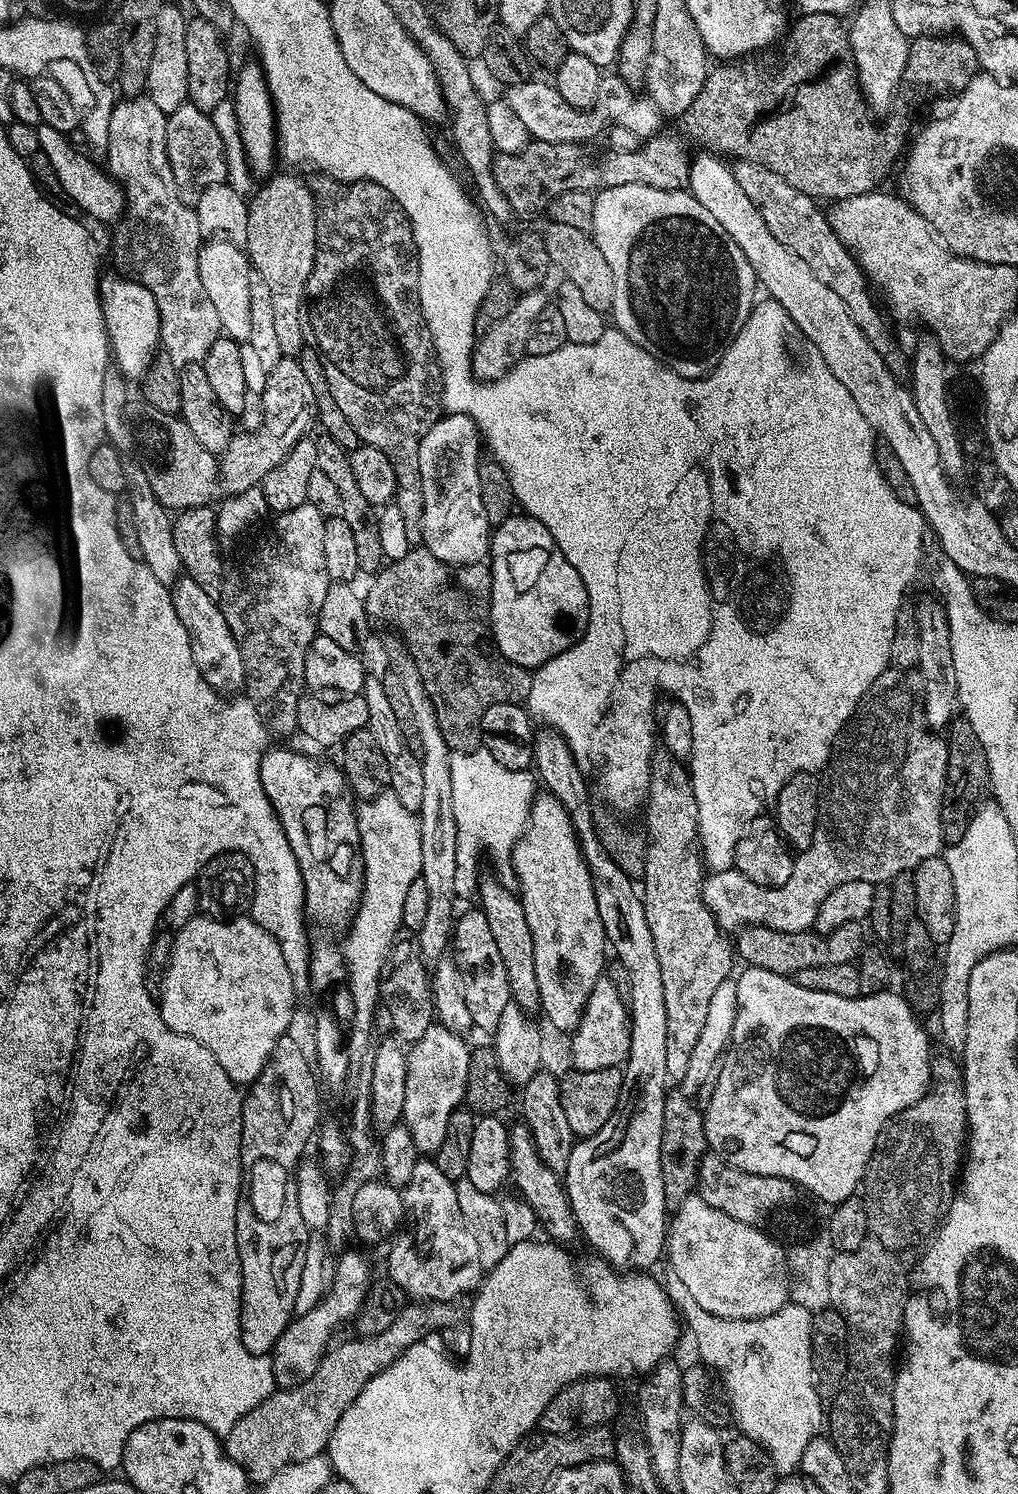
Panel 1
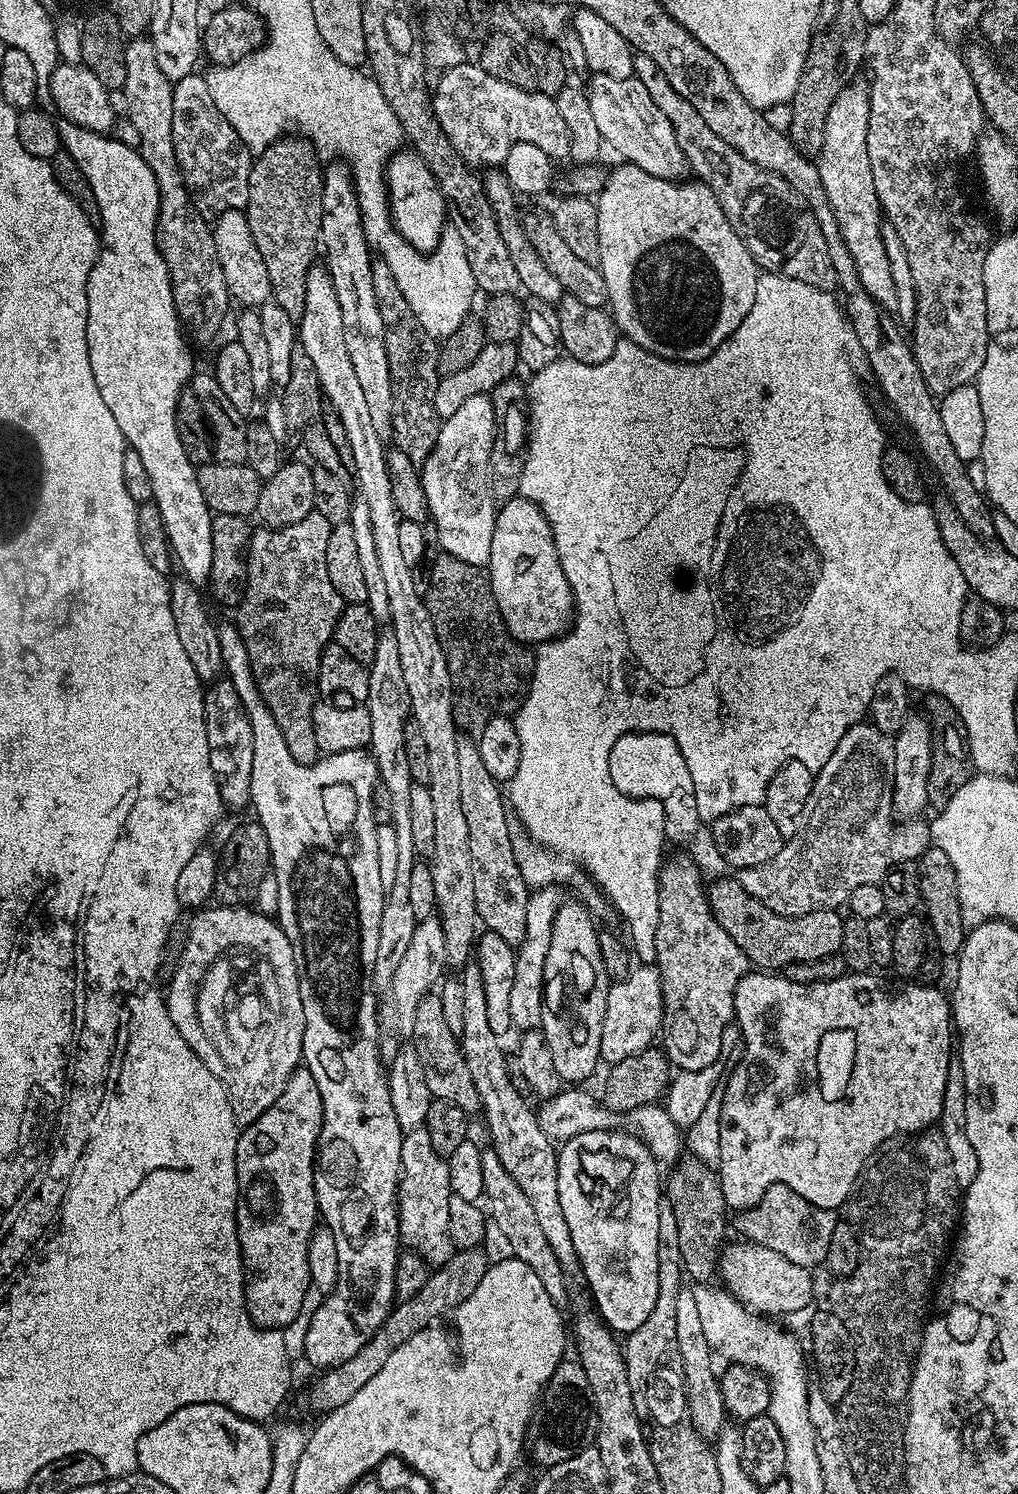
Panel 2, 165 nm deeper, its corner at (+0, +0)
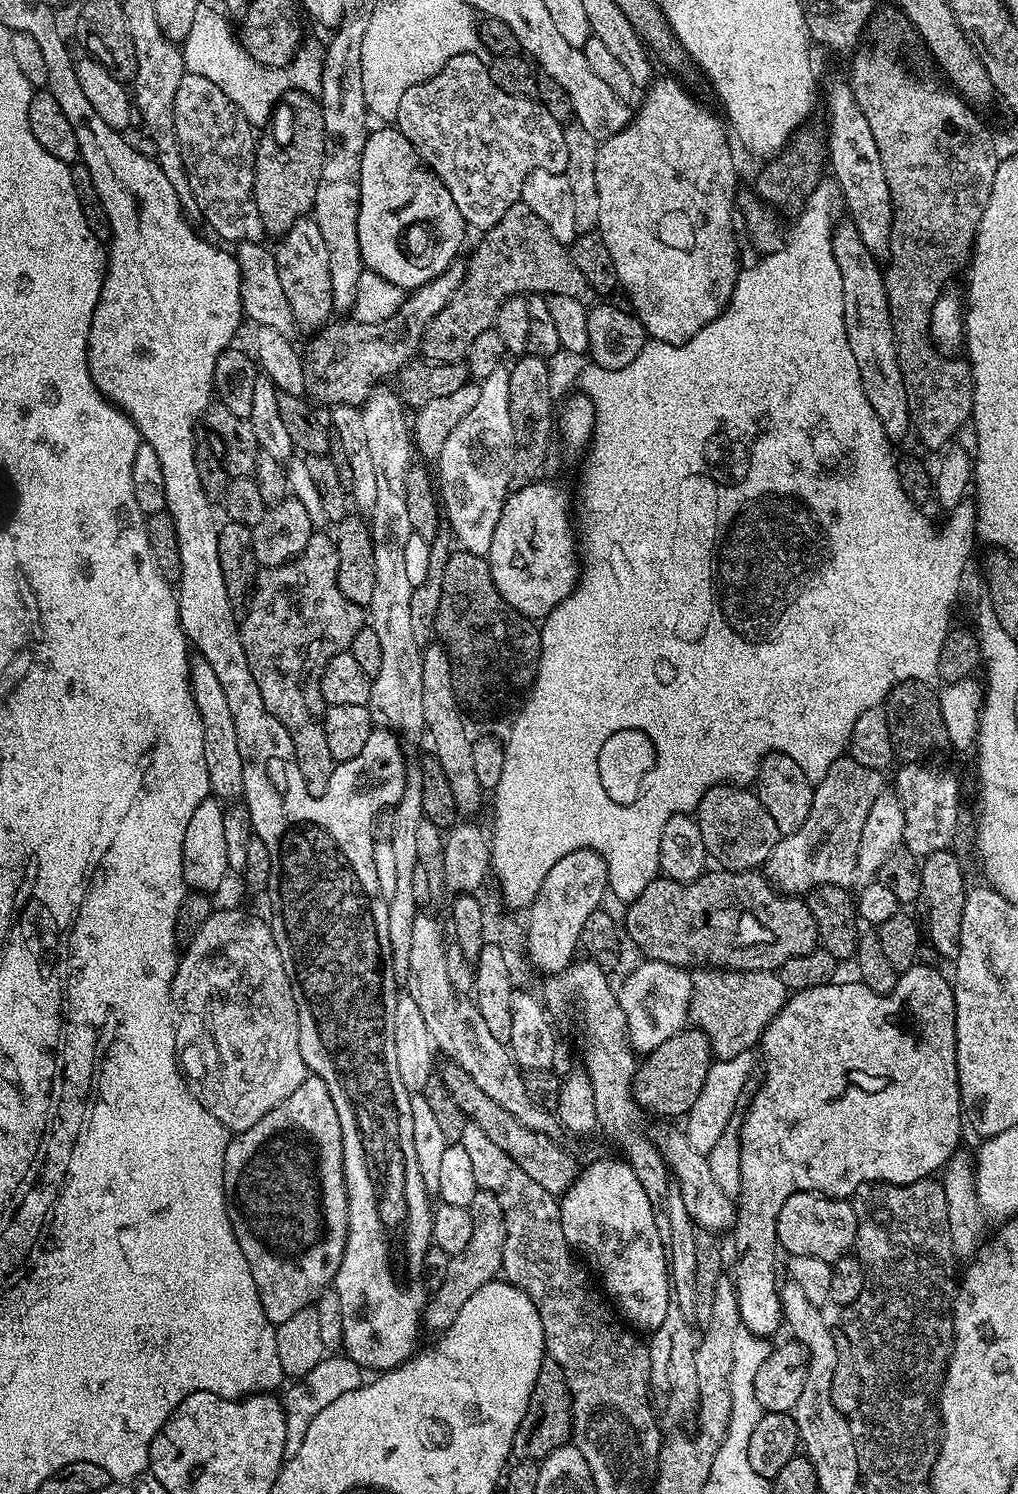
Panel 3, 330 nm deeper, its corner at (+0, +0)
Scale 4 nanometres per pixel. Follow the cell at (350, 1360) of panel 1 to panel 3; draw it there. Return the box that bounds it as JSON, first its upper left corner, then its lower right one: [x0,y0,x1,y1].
[422,1191,504,1330]

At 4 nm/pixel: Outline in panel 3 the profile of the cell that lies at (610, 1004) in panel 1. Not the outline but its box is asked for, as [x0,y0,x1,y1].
[618,958,692,1054]

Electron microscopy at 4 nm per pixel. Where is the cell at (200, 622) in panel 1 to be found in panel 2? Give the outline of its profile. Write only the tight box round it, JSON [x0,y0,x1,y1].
[204,678,254,812]

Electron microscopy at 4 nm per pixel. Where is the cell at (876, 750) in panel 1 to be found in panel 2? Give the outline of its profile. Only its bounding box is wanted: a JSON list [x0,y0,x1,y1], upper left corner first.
[738,722,930,916]

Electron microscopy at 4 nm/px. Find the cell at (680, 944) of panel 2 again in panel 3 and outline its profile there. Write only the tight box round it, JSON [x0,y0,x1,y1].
[688,966,790,1060]

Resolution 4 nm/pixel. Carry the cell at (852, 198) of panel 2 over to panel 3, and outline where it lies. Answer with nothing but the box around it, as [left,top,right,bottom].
[832,219,910,442]

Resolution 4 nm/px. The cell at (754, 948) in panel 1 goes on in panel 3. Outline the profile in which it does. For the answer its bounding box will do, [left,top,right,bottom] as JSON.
[622,871,820,972]

